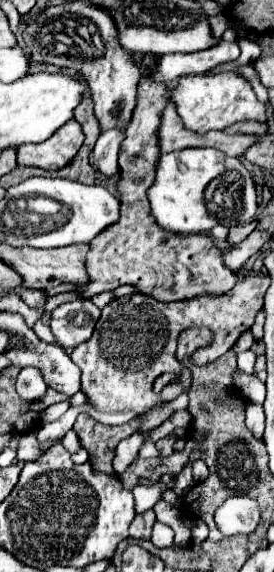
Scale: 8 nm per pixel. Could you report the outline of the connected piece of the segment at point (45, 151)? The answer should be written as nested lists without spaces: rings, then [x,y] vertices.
[[[68,120],[62,128],[58,128],[58,132],[54,132],[54,136],[50,136],[50,140],[42,142],[42,144],[22,144],[18,148],[18,164],[36,166],[42,170],[60,170],[66,164],[70,164],[70,160],[78,154],[78,148],[82,144],[84,144],[84,132],[82,132],[80,124],[76,120]]]

